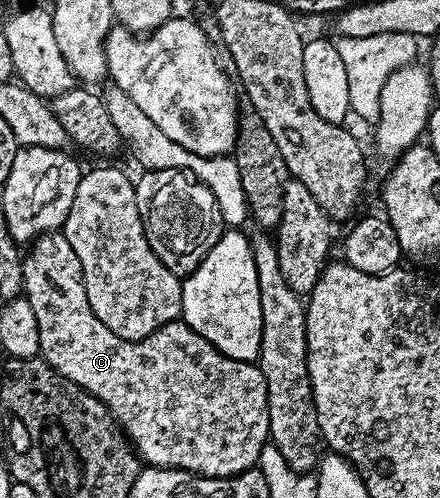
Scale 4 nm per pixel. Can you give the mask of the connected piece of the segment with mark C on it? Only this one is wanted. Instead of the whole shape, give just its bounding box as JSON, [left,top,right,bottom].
[22,230,270,479]

